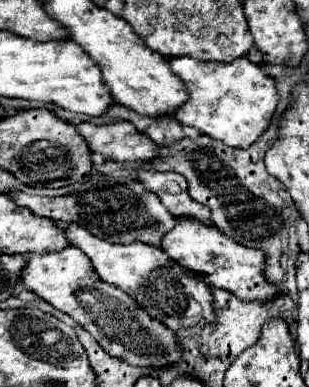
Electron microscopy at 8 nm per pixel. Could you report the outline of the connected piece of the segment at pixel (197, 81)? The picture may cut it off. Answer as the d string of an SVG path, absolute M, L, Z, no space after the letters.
M245 56L232 63L198 63L192 57L174 57L170 59L170 67L184 79L190 91L188 103L174 115L182 125L196 127L208 137L238 149L248 149L268 129L280 99L276 83Z

